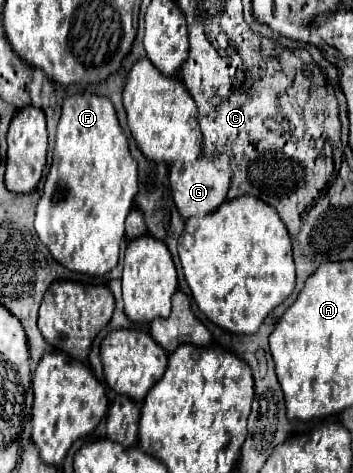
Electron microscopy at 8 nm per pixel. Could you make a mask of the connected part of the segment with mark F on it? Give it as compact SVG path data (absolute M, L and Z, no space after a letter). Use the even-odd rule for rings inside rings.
M95 94L67 96L63 102L55 158L35 214L35 230L43 246L65 268L103 276L117 266L125 220L137 190L137 162L129 154L109 98Z

